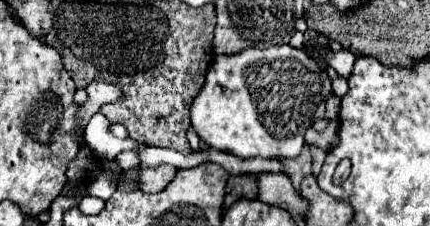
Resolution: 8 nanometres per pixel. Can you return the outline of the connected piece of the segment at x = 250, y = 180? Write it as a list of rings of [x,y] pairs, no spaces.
[[[239,174],[231,176],[227,182],[227,196],[225,196],[225,208],[233,204],[237,198],[255,198],[257,196],[257,176],[259,174]]]

